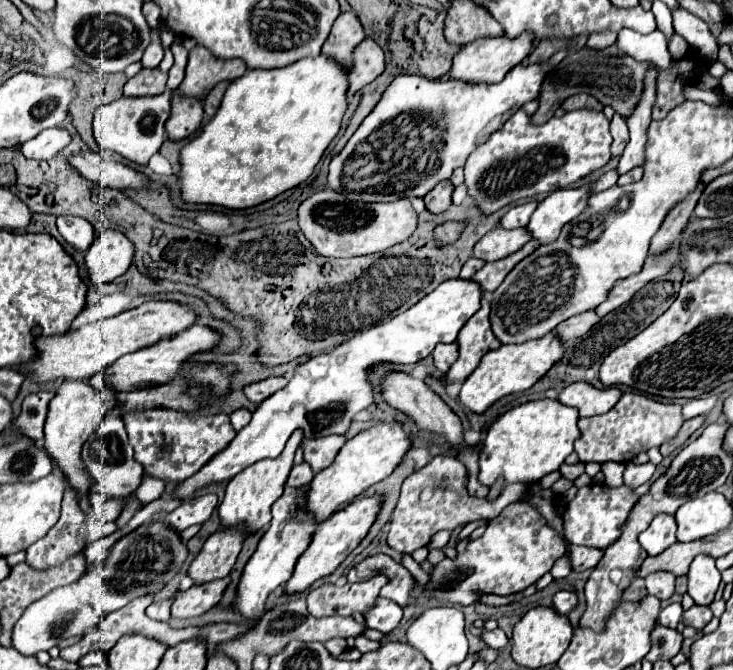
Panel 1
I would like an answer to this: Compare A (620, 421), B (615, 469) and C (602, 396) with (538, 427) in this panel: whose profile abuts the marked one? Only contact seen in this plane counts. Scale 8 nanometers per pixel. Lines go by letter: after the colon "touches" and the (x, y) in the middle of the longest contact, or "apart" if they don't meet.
A: touches (578, 436)
B: apart
C: touches (571, 406)

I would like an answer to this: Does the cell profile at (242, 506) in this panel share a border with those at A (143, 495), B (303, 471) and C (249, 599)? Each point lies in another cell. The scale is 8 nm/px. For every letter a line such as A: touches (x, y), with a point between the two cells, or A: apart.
A: apart
B: touches (288, 475)
C: touches (273, 503)

